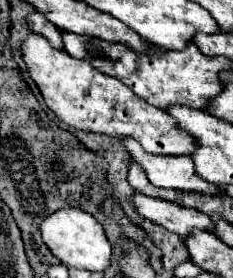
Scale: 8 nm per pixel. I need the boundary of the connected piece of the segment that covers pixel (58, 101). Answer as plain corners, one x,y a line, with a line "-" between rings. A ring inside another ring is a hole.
29,34
21,42
21,54
33,82
45,98
45,104
65,124
77,130
101,132
109,136
133,136
147,152
155,154
185,156
193,152
195,142
189,134
177,130
177,122
165,110
147,104
123,82
95,70
89,62
71,58
65,50
53,48
39,34

